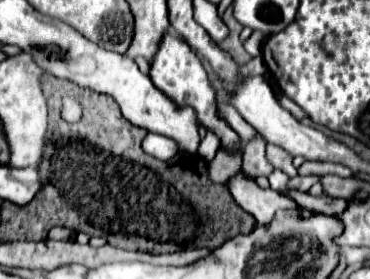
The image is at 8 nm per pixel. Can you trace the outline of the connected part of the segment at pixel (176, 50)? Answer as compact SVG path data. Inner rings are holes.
M170 32L164 34L164 38L160 40L160 46L158 46L158 52L152 60L152 66L150 66L150 78L158 86L158 90L166 92L166 96L172 98L174 102L178 102L180 106L182 104L192 106L196 110L196 116L198 116L200 124L220 136L222 146L230 148L234 144L240 144L240 138L236 136L236 132L224 120L218 118L216 92L210 84L210 78L208 78L208 72L206 72L202 60L196 56L196 52L180 36L174 36Z

